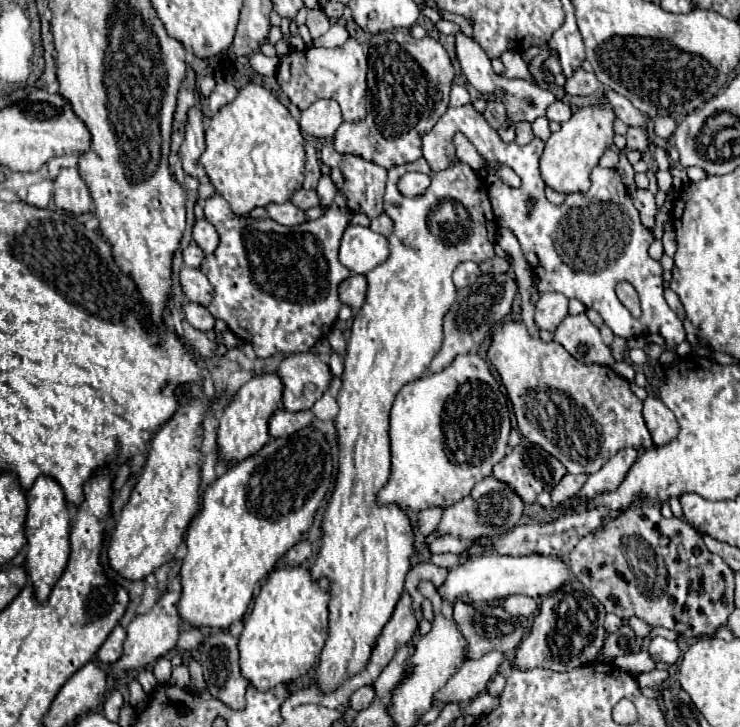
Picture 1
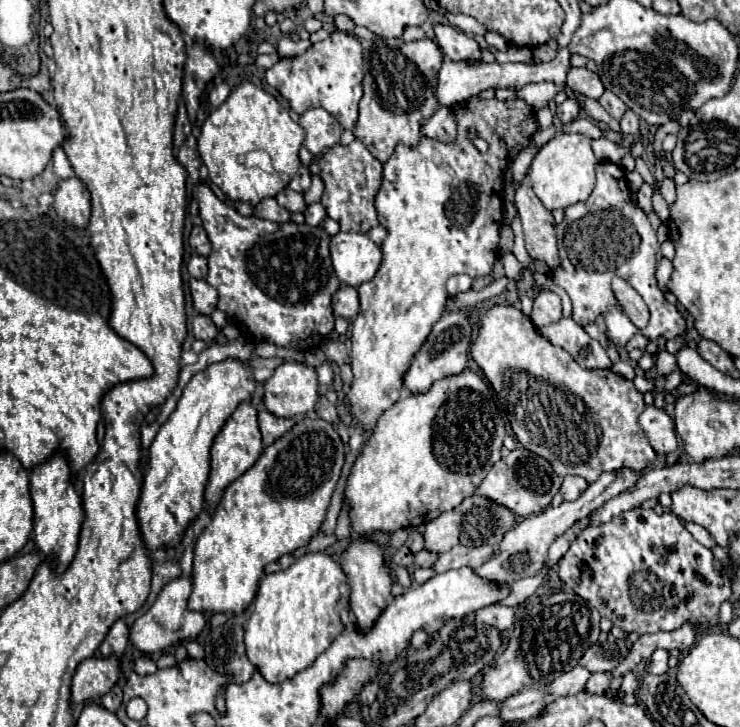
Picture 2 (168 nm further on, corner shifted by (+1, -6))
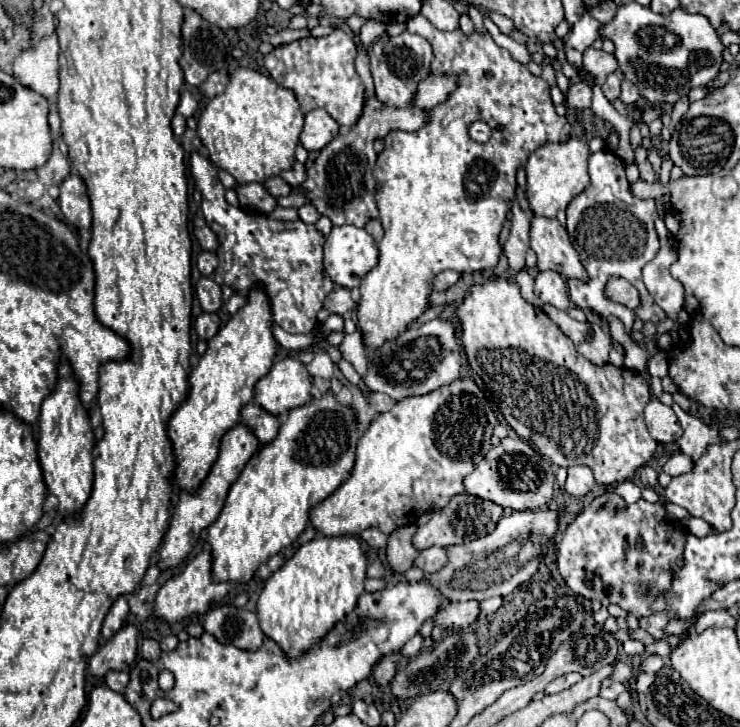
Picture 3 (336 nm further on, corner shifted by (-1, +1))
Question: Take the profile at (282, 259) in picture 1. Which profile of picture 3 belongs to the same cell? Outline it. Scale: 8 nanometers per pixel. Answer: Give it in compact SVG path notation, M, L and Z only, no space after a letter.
M197 151L191 153L191 175L203 195L203 203L201 203L203 217L205 217L207 225L219 237L219 247L215 251L219 257L219 265L213 273L213 279L219 285L229 285L233 291L237 291L241 295L247 295L251 291L251 287L261 283L271 299L273 321L281 329L285 329L287 333L311 333L317 325L317 311L323 307L325 297L335 287L323 269L323 241L325 241L325 237L315 229L315 225L307 225L299 219L293 223L291 221L275 221L275 219L267 217L265 213L255 215L255 213L245 213L241 207L231 207L225 201L225 187L221 185L219 177L217 177L217 169L213 167L213 163L207 157L199 155Z

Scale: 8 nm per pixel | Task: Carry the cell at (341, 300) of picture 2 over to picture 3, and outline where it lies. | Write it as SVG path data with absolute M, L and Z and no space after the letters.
M335 287L327 299L323 301L323 307L329 311L329 313L337 313L337 315L345 315L347 311L353 309L353 299L351 299L351 291L349 289L343 289L343 287Z

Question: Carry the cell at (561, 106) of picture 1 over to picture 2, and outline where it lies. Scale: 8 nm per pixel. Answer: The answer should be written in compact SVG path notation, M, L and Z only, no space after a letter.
M567 98L563 104L557 106L557 118L559 118L563 124L573 122L579 114L581 114L581 110L579 110L579 106L577 106L575 100L569 100L569 98Z

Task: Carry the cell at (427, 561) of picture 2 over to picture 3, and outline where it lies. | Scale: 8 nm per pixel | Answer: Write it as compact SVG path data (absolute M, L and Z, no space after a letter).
M407 525L389 535L385 551L387 551L387 567L393 573L405 573L407 569L411 569L411 561L415 559L417 553L417 549L411 545L415 529L417 529L415 525Z

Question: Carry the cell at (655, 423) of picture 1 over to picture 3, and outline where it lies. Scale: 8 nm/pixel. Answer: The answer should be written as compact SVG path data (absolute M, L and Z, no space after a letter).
M651 399L645 407L645 423L651 433L651 437L659 443L671 443L677 441L683 433L679 419L675 411L667 405L663 405L659 399Z

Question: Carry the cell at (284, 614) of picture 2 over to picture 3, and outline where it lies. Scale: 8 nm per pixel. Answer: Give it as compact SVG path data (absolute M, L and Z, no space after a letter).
M317 537L301 545L297 553L277 569L265 583L257 615L263 633L279 643L289 657L299 657L303 649L317 645L335 621L341 621L357 605L363 593L367 557L357 537Z

